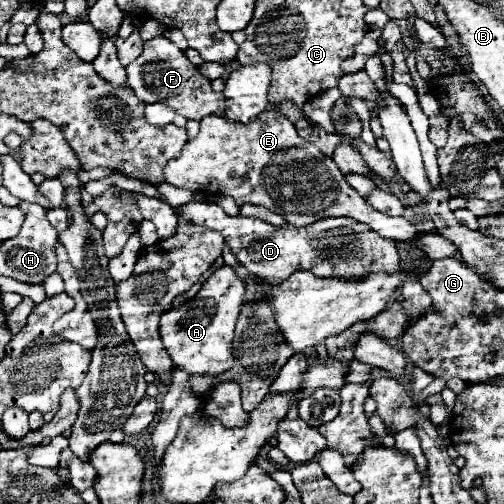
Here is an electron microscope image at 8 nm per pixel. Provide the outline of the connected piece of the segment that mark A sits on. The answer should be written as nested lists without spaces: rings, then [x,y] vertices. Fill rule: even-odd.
[[[223,265],[217,269],[197,293],[193,305],[173,307],[171,311],[161,315],[161,339],[165,349],[175,361],[175,367],[193,375],[221,375],[233,367],[233,331],[235,321],[239,317],[239,309],[243,305],[245,283],[237,277],[235,269]]]

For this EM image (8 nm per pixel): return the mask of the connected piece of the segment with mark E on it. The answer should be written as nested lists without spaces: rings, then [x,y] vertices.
[[[267,109],[247,125],[217,115],[205,117],[199,135],[185,143],[181,155],[169,161],[163,173],[165,181],[175,187],[209,193],[213,197],[231,195],[237,205],[263,205],[281,213],[285,221],[295,227],[307,227],[323,217],[351,217],[369,225],[385,239],[417,243],[431,261],[445,257],[463,261],[459,249],[439,233],[425,233],[417,227],[417,221],[409,217],[389,217],[367,205],[367,201],[339,173],[335,161],[323,155],[313,143],[299,137],[295,125],[287,117],[281,117],[277,109]]]

